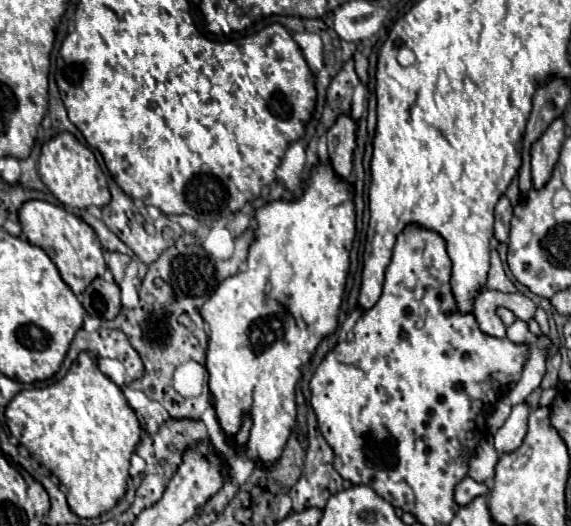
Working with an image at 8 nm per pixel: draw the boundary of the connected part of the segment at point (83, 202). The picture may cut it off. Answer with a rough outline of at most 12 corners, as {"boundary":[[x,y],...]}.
{"boundary":[[70,132],[42,146],[38,172],[72,208],[104,208],[106,178]]}

